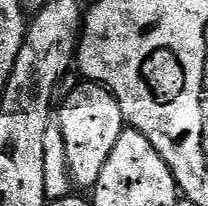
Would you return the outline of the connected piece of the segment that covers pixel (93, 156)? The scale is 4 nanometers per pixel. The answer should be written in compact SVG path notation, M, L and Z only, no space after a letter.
M81 82L81 85L66 98L60 101L61 144L65 147L65 164L69 167L69 176L81 188L92 190L99 182L99 176L115 142L119 141L122 129L126 127L119 102L111 93L92 82Z

